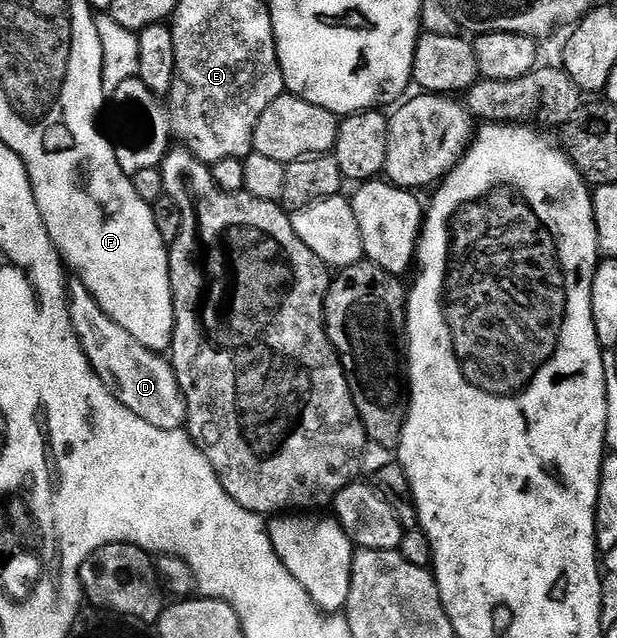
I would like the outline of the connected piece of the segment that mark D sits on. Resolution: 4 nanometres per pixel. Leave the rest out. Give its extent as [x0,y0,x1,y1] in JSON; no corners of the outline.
[67,279,188,428]

